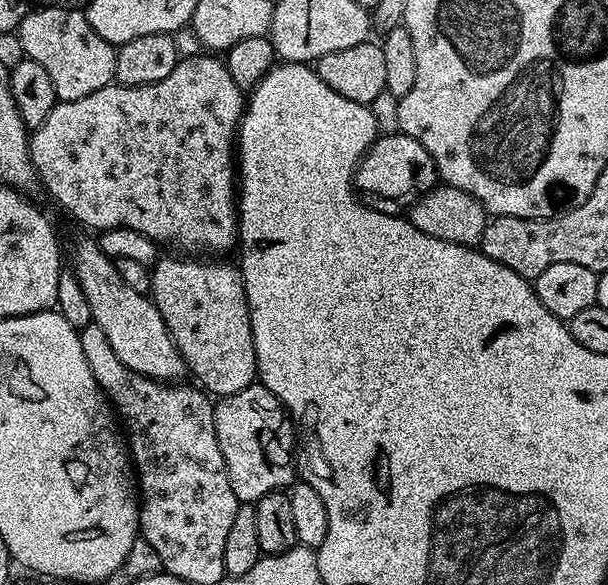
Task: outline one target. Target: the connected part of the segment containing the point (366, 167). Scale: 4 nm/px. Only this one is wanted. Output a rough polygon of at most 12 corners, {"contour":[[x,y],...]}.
{"contour":[[402,132],[375,139],[354,183],[399,214],[440,181],[433,156]]}

